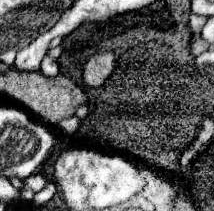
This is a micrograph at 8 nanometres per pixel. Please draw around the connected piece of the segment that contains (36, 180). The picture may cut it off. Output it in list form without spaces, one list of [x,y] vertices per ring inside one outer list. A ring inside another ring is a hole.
[[[30,175],[30,177],[24,179],[22,189],[32,189],[32,191],[36,193],[36,191],[40,191],[44,185],[46,185],[46,177],[42,177],[42,175]]]

